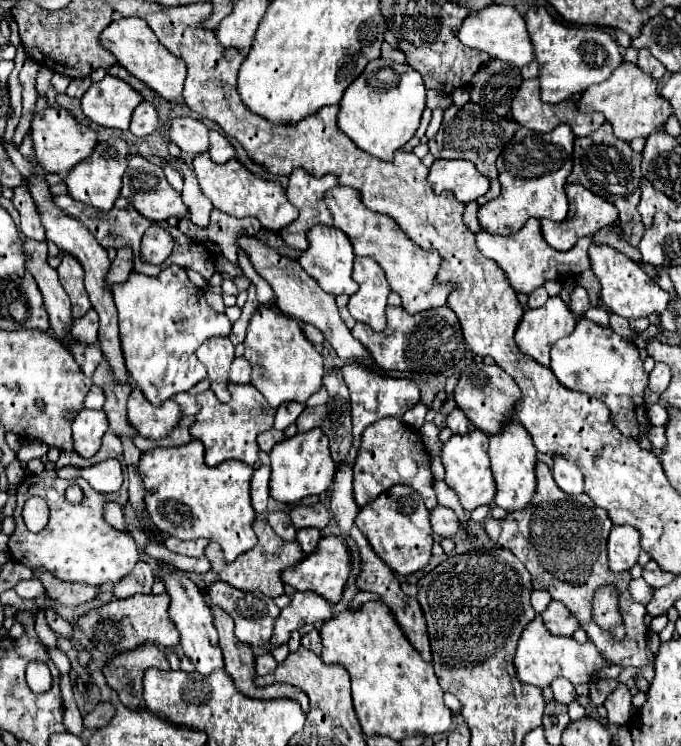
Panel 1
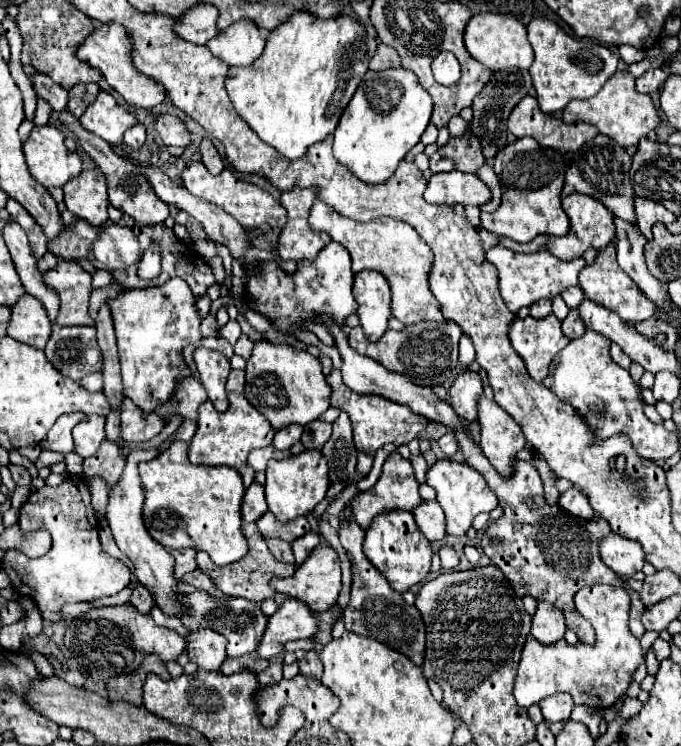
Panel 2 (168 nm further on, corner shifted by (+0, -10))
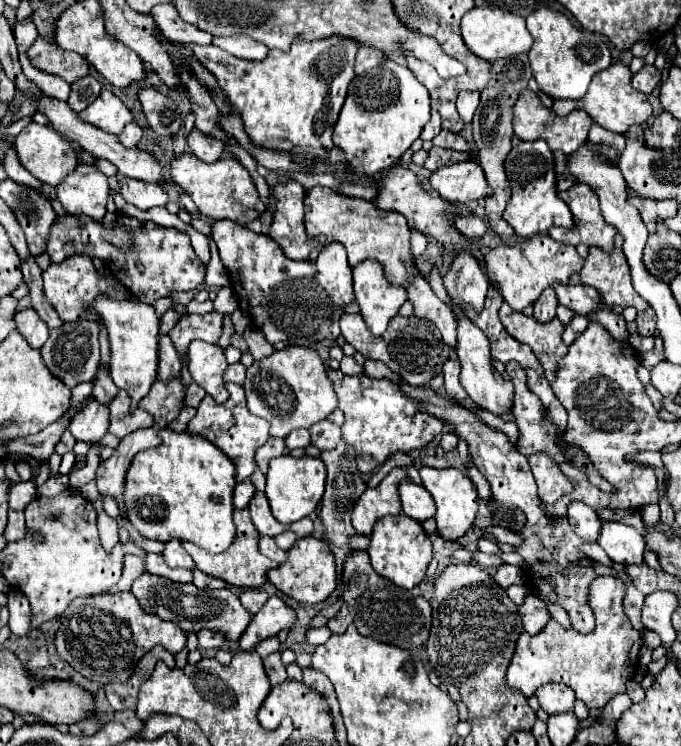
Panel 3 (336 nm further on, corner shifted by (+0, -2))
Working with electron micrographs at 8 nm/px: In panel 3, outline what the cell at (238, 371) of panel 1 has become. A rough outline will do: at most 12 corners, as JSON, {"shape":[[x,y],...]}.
{"shape":[[231,364],[225,370],[225,382],[243,384],[245,366]]}

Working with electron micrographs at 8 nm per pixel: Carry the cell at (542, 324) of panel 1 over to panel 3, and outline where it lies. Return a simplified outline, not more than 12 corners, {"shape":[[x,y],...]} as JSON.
{"shape":[[501,304],[499,318],[515,340],[527,344],[553,382],[567,354],[557,318],[541,324]]}

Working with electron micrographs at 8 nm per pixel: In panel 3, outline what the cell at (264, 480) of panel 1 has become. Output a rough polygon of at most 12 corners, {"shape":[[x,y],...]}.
{"shape":[[251,480],[239,482],[233,490],[233,506],[247,508],[255,494]]}

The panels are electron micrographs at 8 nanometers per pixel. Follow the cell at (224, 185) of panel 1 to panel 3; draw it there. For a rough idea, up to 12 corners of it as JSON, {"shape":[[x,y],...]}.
{"shape":[[191,152],[171,180],[209,220],[249,224],[265,210],[233,156],[205,164]]}

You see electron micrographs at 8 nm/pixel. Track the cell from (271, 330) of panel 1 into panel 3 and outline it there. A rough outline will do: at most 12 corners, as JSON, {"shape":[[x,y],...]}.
{"shape":[[289,346],[247,368],[249,412],[273,438],[337,408],[313,348]]}

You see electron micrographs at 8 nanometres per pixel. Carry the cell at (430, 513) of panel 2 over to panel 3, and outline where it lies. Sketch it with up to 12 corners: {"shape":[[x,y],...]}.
{"shape":[[399,484],[403,512],[419,522],[435,516],[421,484]]}

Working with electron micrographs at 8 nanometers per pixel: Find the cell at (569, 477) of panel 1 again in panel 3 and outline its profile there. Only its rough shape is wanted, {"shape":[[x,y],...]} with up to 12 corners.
{"shape":[[573,502],[567,520],[585,542],[601,532],[599,514],[583,502]]}

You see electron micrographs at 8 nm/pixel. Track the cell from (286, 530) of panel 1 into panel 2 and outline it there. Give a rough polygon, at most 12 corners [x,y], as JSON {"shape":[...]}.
{"shape":[[279,538],[267,540],[271,554],[281,562],[295,562],[291,544]]}

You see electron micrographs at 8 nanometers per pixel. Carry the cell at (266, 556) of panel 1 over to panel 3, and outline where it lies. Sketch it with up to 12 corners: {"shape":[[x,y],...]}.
{"shape":[[247,508],[225,552],[183,548],[195,568],[239,588],[261,588],[277,564],[259,554],[259,534]]}

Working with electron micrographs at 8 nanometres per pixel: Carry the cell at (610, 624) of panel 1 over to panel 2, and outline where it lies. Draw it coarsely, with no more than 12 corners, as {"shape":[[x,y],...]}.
{"shape":[[583,588],[595,644],[571,646],[563,612],[539,602],[513,696],[567,692],[609,708],[643,664],[629,594]]}

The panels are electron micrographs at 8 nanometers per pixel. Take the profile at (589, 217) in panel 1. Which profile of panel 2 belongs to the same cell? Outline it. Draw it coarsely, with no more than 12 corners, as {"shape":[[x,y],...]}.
{"shape":[[583,194],[563,198],[569,234],[551,236],[555,258],[575,260],[615,238],[613,214]]}

